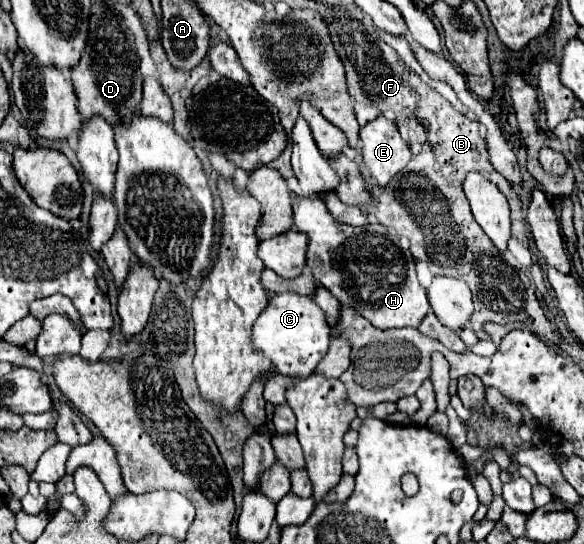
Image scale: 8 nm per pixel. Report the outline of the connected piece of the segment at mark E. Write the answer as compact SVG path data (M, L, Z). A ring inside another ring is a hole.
M377 116L361 128L361 150L363 164L379 186L387 186L412 156L409 144L399 136L397 126L383 116Z

